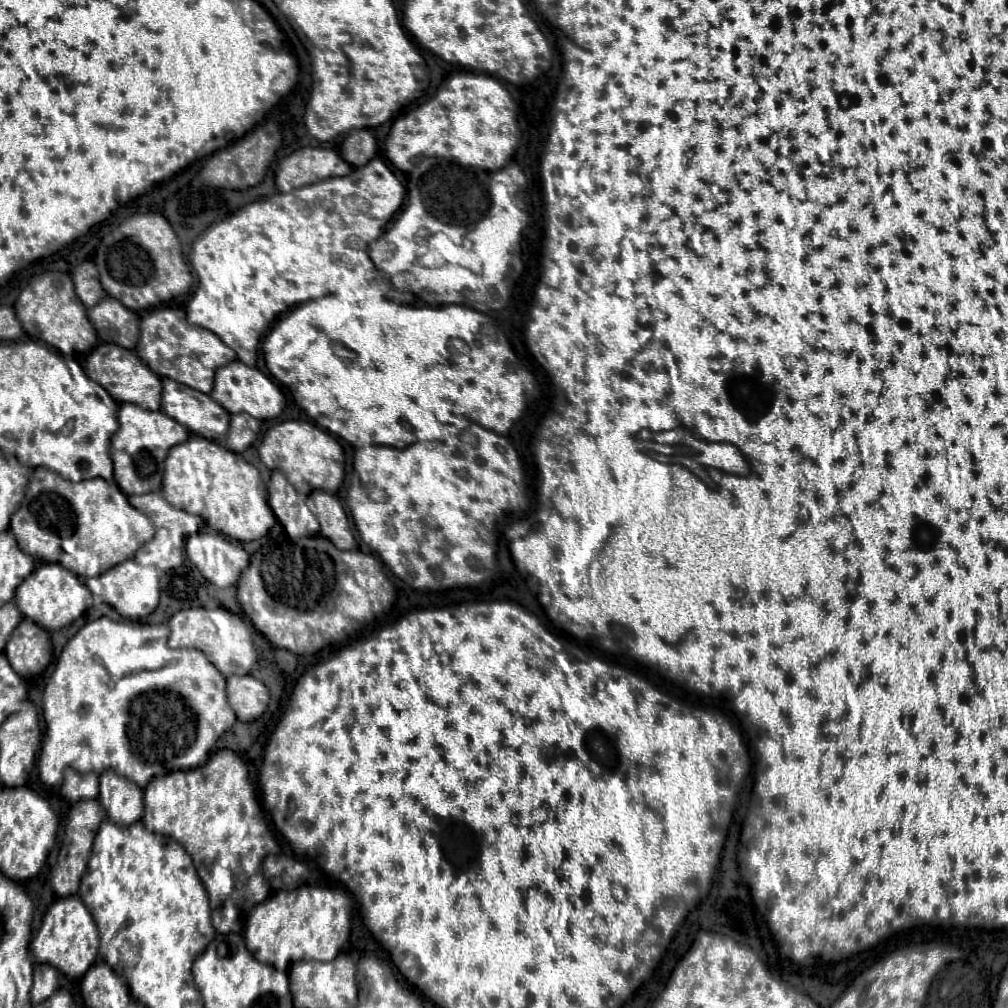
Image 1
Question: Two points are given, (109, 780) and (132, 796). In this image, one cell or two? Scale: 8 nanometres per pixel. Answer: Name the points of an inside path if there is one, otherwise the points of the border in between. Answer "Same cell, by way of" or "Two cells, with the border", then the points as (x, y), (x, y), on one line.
Same cell, by way of (121, 786)

